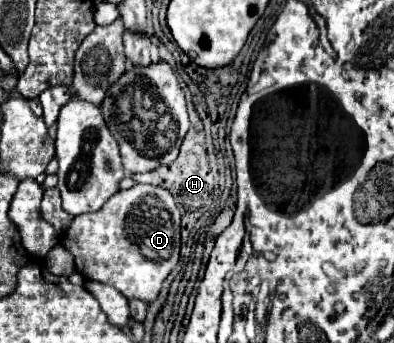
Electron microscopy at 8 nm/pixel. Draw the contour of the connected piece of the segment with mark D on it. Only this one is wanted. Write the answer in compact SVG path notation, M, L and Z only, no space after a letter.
M136 184L130 190L120 190L118 194L114 194L102 206L102 210L76 216L62 238L62 246L74 256L76 272L86 280L114 286L128 300L138 298L150 304L160 294L162 282L176 268L180 258L180 210L168 190L150 184Z

